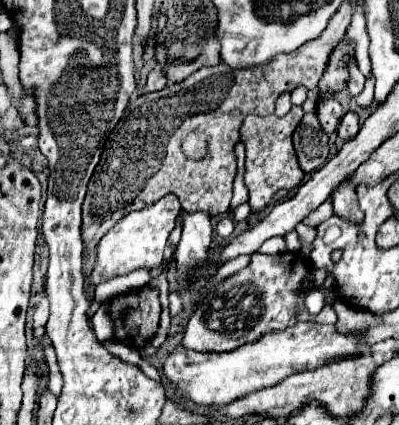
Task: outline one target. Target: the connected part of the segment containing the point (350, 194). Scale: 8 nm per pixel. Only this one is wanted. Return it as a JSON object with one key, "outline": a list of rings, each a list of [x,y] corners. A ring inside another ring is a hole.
{"outline":[[[342,181],[342,185],[332,193],[332,201],[334,201],[334,213],[350,223],[362,223],[364,213],[358,207],[358,197],[356,197],[356,189],[354,185],[350,185],[348,181]]]}

